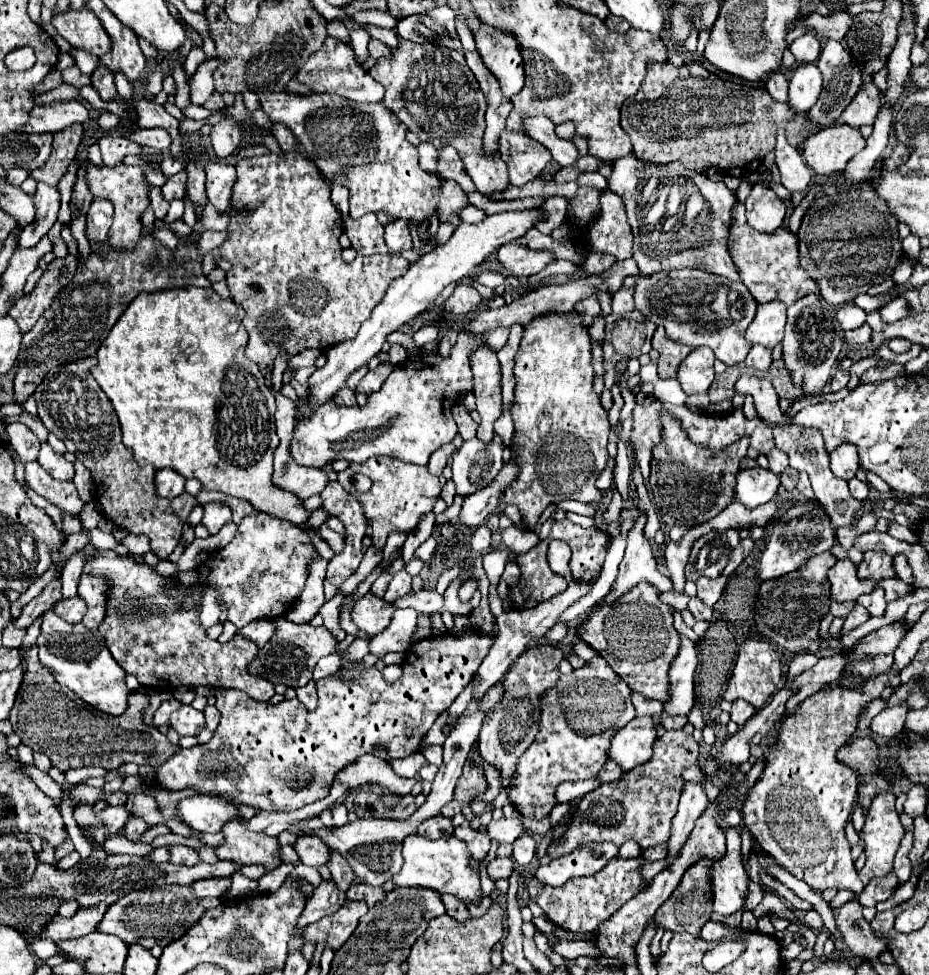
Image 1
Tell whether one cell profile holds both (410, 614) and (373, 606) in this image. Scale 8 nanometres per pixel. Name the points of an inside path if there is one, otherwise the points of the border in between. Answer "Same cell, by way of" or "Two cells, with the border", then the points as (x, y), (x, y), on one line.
Two cells, with the border (372, 637), (380, 634), (380, 632), (383, 632), (390, 625), (390, 622), (392, 621), (392, 616), (394, 615), (394, 612), (396, 612), (397, 609)

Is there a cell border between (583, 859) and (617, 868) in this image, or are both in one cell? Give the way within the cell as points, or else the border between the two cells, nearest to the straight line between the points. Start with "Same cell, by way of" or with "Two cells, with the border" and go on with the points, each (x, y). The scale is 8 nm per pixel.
Two cells, with the border (535, 877), (536, 880), (539, 880), (546, 886), (563, 886), (568, 880), (592, 876), (593, 873), (602, 870), (612, 858), (617, 857)

